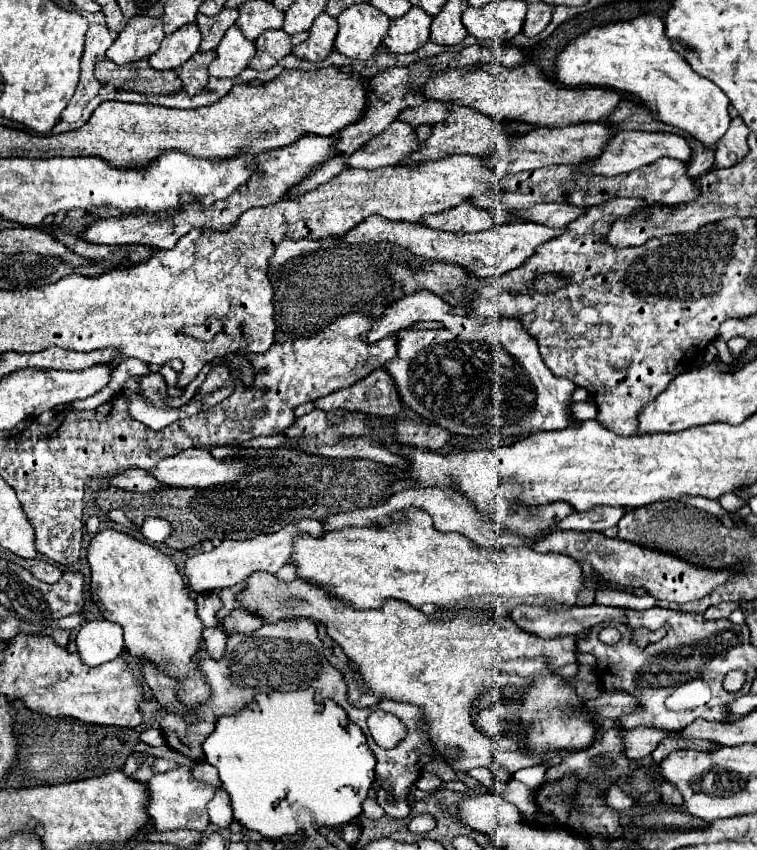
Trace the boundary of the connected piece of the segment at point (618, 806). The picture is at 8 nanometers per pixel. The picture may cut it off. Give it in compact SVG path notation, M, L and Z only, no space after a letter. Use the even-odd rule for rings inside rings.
M617 785L607 790L603 800L607 805L619 812L625 811L635 804L634 798L624 793Z

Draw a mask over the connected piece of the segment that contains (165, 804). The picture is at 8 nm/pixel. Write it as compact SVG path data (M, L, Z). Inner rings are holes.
M178 766L178 770L170 770L164 774L154 774L146 786L150 790L150 822L156 830L178 830L178 828L190 828L204 832L210 824L206 816L206 804L212 800L210 788L206 784L194 784L190 780L190 766Z

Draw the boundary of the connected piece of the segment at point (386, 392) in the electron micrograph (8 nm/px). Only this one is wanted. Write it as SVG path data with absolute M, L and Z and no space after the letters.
M386 368L372 372L370 376L358 380L350 388L342 388L322 400L314 402L320 410L360 410L370 416L392 418L398 416L406 406L398 394L394 378Z

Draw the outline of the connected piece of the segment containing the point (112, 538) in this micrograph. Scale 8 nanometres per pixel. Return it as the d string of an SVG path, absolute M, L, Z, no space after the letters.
M106 528L94 536L88 548L88 564L92 572L92 584L90 584L90 594L94 604L100 608L102 616L110 622L118 622L124 628L124 644L126 650L132 656L144 656L154 660L158 666L164 666L172 678L180 682L178 688L178 698L188 706L194 708L196 704L204 702L206 696L210 694L210 686L204 682L204 676L194 668L192 658L202 646L202 622L196 616L196 602L188 596L186 584L182 582L182 576L176 568L176 562L172 556L160 552L158 548L140 542L138 538Z

